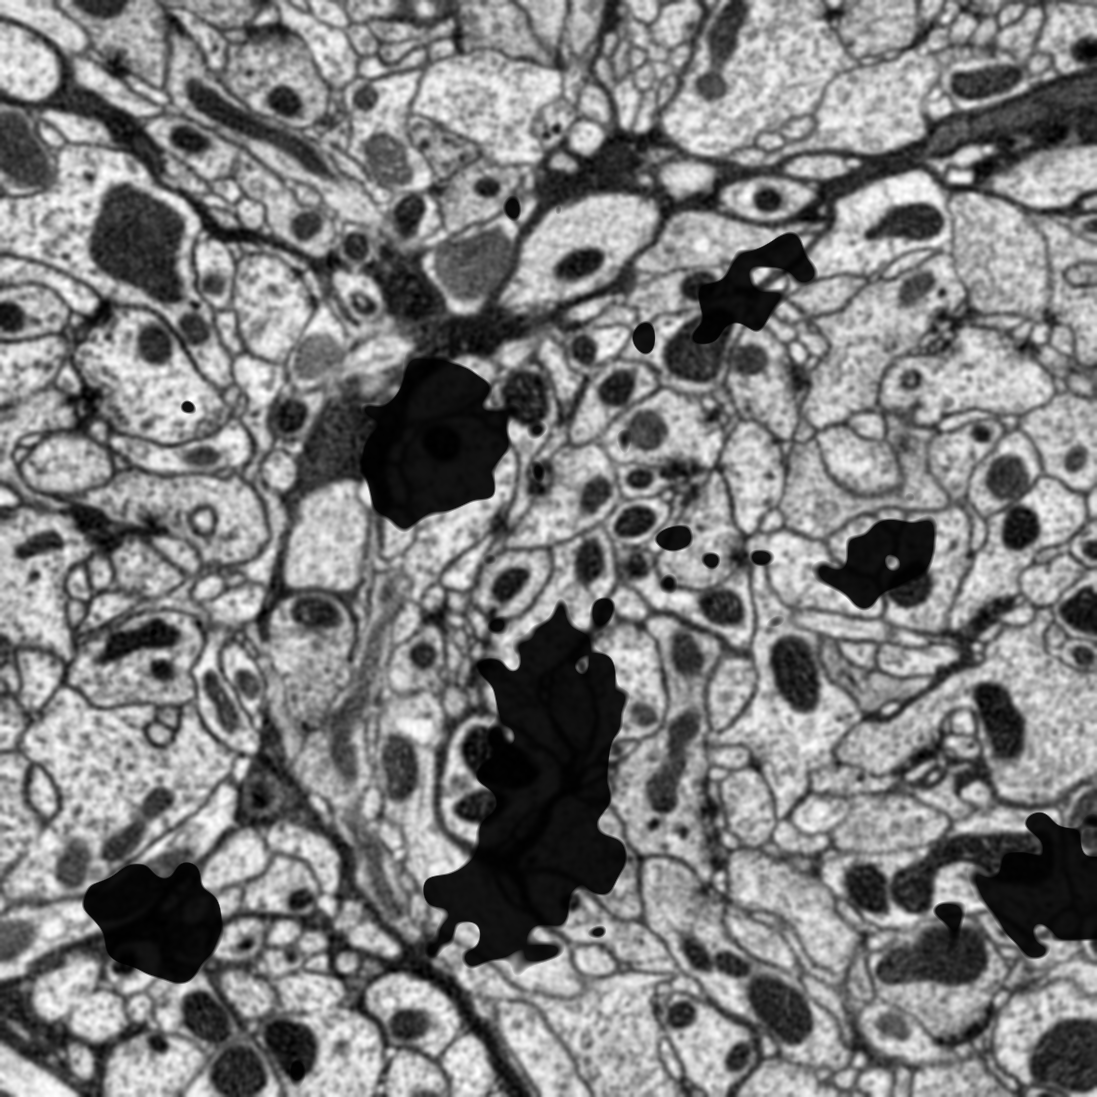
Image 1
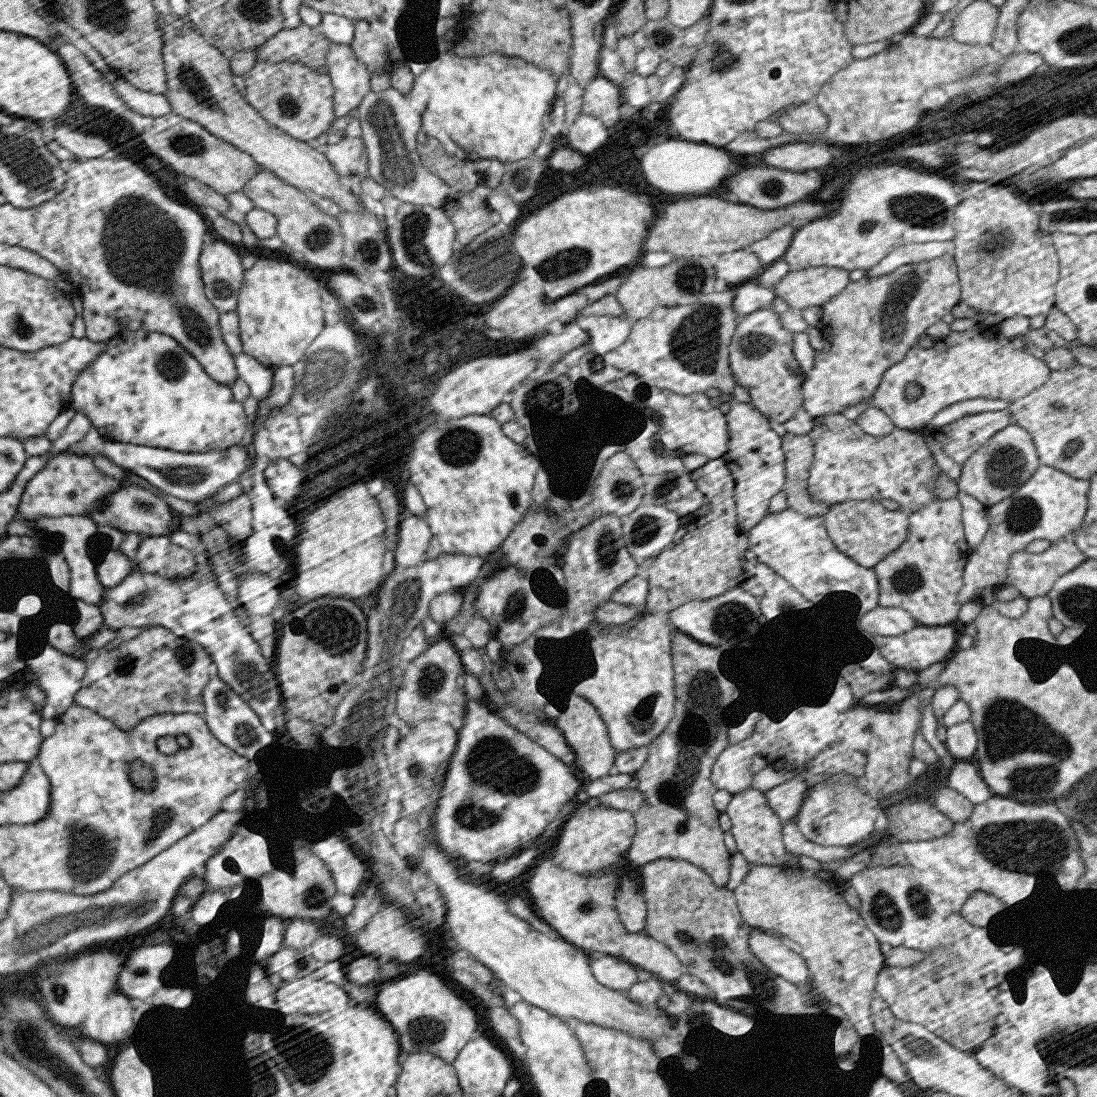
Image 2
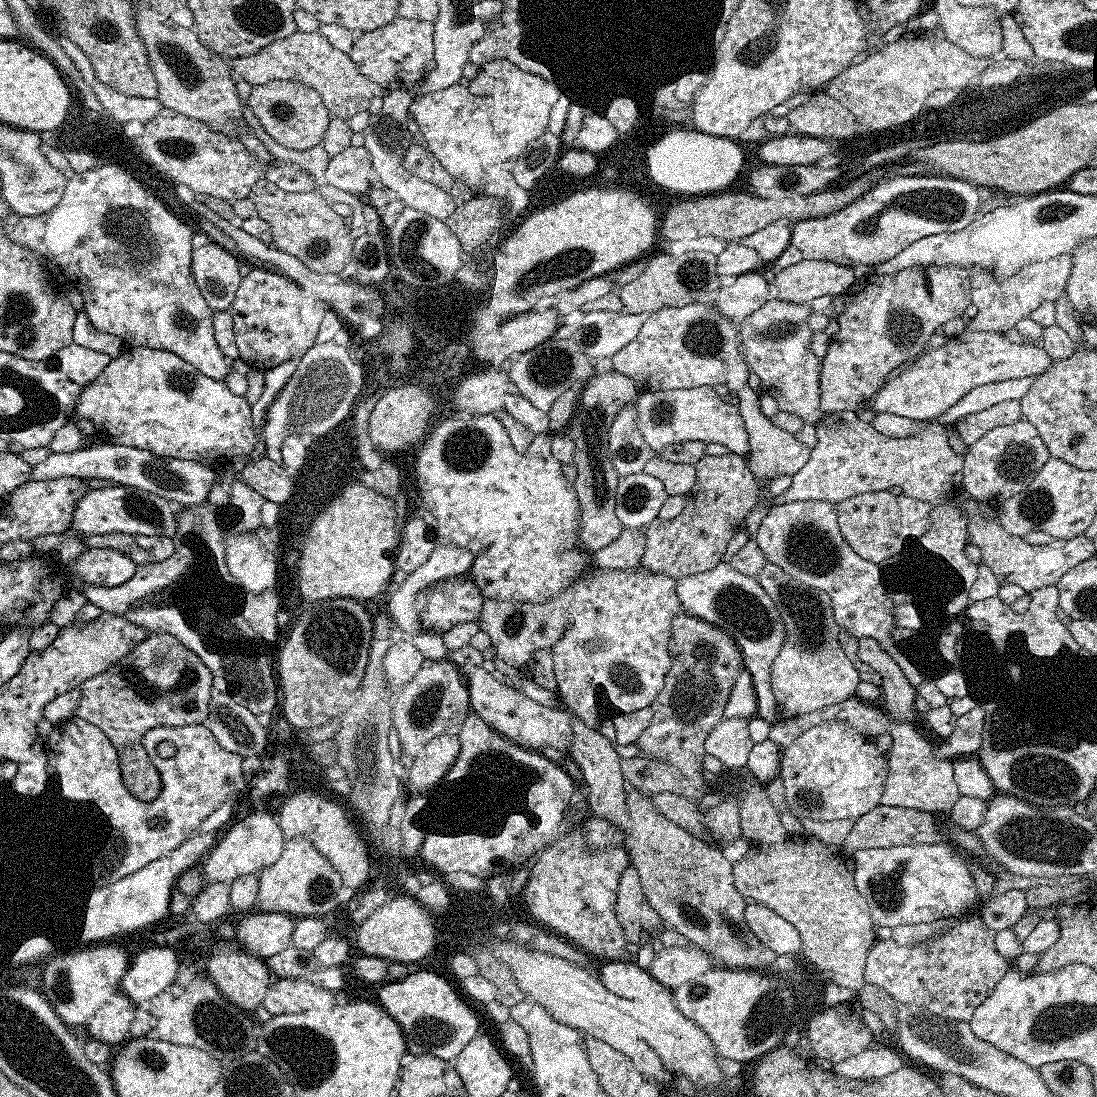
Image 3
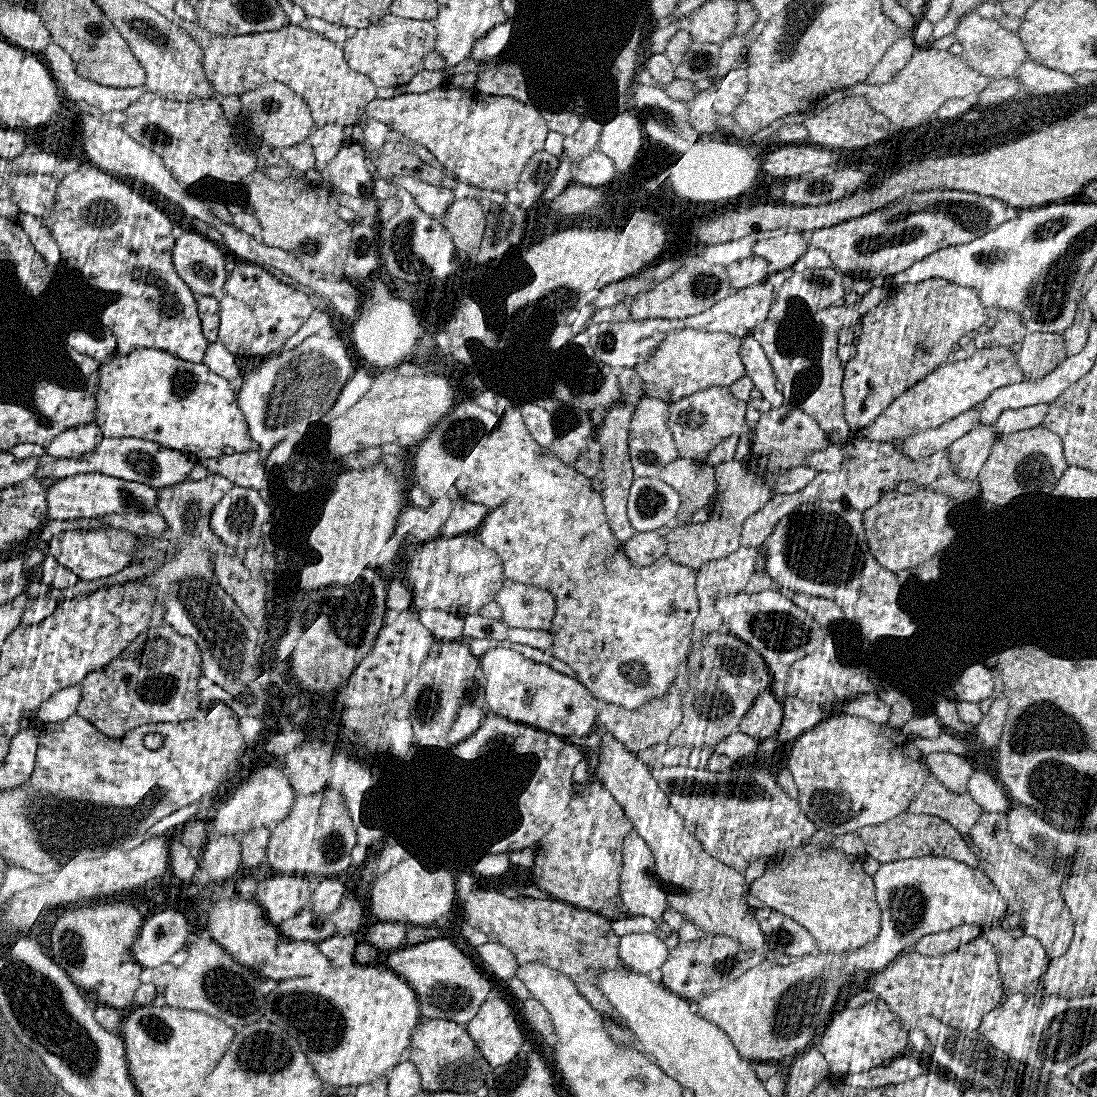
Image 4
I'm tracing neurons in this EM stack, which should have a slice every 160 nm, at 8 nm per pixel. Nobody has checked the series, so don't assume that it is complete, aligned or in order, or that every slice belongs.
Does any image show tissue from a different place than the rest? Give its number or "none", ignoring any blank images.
none

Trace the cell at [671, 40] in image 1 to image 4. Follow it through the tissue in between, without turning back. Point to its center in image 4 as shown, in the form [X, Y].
[714, 22]

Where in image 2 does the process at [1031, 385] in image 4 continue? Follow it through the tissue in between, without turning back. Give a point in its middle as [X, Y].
[975, 406]

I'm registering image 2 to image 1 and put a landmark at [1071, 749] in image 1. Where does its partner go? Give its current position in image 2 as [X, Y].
[1064, 738]

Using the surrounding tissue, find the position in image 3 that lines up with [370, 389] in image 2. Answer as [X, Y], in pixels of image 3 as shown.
[366, 396]

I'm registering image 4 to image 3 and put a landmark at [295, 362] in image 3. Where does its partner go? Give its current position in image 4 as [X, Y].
[283, 355]

